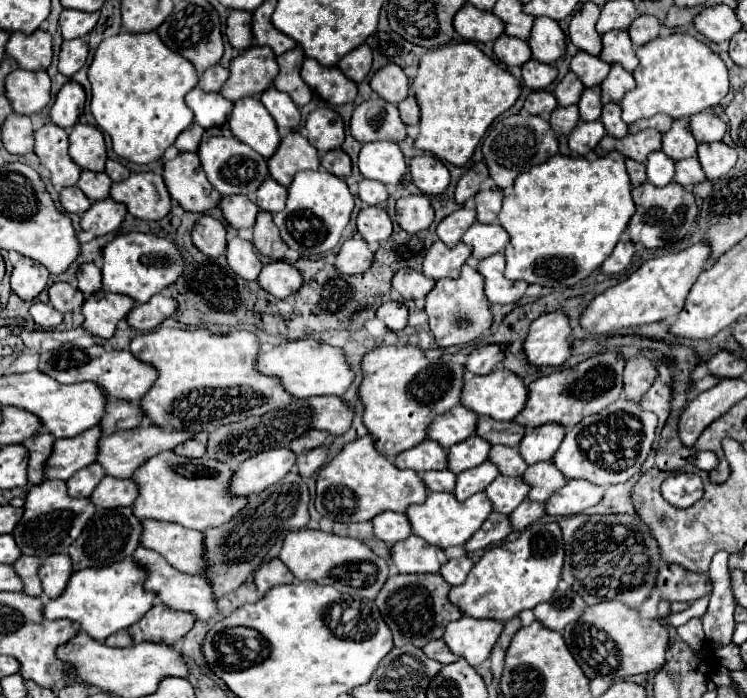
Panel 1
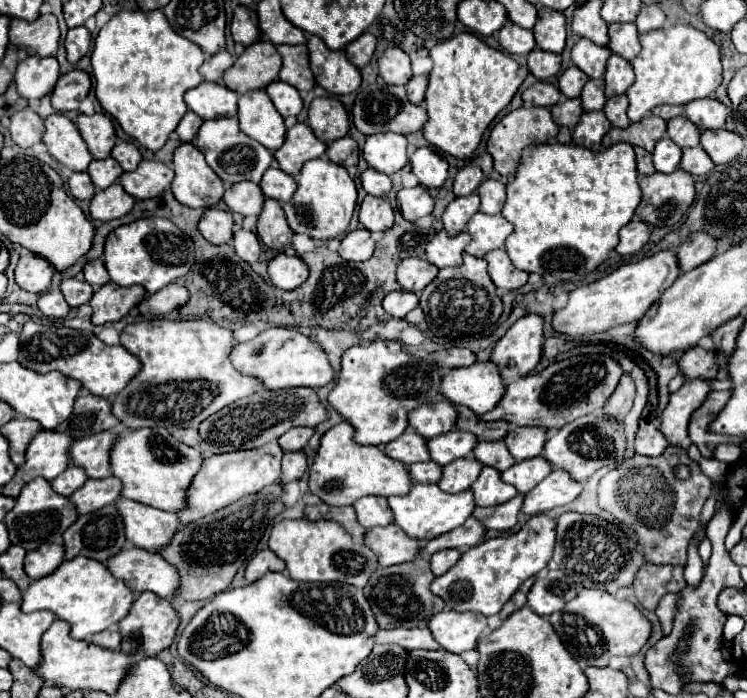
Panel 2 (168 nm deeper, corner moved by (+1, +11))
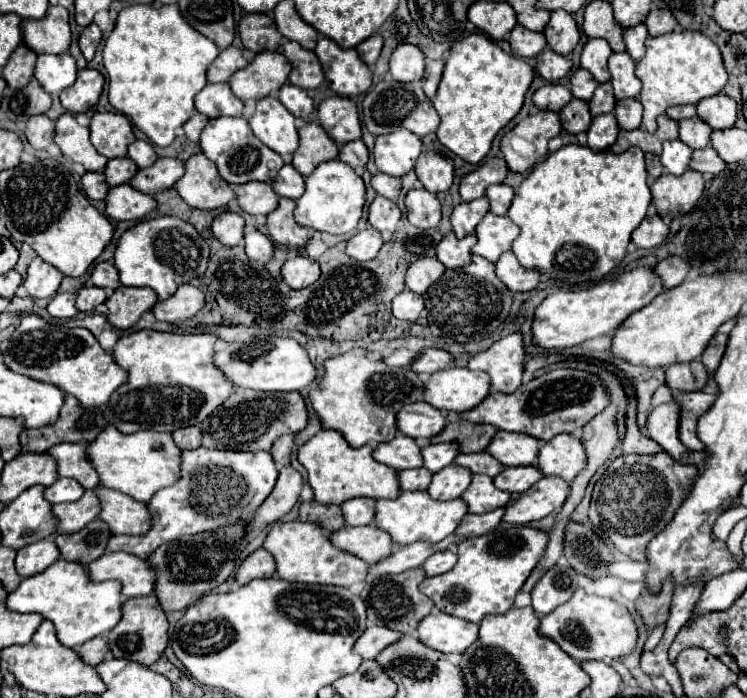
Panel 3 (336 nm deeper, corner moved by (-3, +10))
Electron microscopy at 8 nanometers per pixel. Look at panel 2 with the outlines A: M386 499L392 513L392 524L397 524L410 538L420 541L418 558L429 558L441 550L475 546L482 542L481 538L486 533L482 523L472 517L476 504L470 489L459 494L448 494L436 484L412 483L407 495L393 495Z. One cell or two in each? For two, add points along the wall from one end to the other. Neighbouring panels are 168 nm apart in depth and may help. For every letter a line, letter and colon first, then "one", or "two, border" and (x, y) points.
A: two, border (471, 517), (469, 516), (459, 526), (450, 531), (427, 539), (421, 544)

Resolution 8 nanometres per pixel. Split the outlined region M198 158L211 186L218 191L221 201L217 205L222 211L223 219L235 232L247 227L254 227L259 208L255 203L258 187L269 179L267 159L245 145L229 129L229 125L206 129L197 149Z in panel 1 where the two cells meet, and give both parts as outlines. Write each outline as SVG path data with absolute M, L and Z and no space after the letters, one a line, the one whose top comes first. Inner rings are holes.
M228 124L206 129L197 154L208 181L221 197L239 194L254 201L258 187L270 178L267 159L256 153L250 146L242 143L232 134Z
M239 194L221 197L217 207L222 210L223 219L235 232L247 227L254 227L259 213L255 201Z

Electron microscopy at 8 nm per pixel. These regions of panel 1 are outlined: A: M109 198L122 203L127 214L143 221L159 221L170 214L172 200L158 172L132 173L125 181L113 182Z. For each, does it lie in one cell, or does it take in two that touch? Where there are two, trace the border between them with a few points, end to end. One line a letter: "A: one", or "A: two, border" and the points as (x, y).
A: one

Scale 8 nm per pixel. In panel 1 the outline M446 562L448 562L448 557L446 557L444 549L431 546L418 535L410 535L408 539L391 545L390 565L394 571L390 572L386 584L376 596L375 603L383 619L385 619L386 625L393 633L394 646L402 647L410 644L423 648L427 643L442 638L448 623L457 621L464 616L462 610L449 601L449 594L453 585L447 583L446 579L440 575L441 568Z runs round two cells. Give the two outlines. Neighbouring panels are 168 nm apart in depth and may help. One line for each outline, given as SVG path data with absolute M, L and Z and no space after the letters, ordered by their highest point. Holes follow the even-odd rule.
M418 535L391 545L390 565L402 574L440 574L442 566L448 562L444 549L431 546Z
M390 572L386 584L376 596L375 603L393 633L394 646L410 644L423 648L427 643L442 638L448 623L464 616L462 610L449 601L452 586L440 574Z

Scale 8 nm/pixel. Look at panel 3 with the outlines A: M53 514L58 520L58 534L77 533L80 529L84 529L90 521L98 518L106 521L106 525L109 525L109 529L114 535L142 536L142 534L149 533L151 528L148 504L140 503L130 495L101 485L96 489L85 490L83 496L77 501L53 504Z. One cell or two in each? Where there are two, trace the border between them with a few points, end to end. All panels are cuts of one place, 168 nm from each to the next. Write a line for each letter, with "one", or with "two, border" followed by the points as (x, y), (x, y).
A: two, border (96, 489), (96, 494), (100, 501), (99, 517)

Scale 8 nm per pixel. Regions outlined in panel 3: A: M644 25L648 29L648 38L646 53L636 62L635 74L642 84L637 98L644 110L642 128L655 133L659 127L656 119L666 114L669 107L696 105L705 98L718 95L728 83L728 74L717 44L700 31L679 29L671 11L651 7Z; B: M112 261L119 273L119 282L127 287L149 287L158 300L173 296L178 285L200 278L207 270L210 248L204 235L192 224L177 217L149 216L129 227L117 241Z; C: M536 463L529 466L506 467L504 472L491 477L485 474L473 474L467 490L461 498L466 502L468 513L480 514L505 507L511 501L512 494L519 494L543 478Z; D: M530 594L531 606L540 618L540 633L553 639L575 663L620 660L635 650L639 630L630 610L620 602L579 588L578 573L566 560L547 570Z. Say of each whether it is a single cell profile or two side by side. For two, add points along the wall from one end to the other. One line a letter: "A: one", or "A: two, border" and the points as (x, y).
A: two, border (678, 29), (676, 28), (656, 36), (648, 36)
B: one
C: two, border (494, 478), (493, 483), (498, 488), (507, 490), (511, 494)
D: two, border (578, 587), (566, 601), (540, 618)

